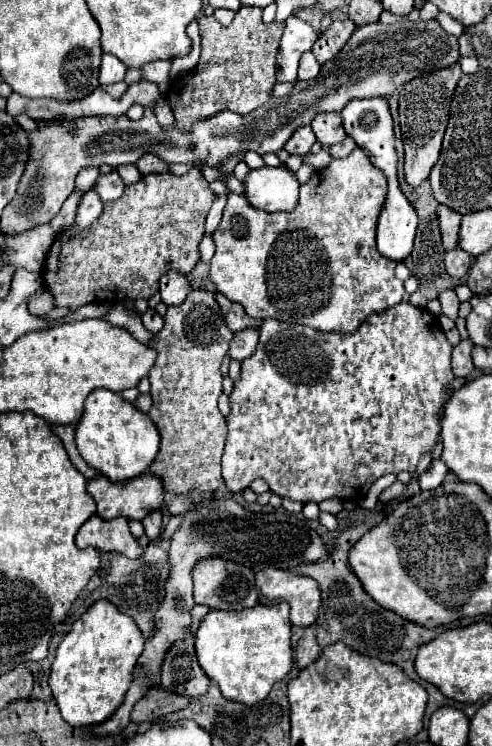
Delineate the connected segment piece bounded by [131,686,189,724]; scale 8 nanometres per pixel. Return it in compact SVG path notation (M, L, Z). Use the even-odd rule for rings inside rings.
M153 688L149 690L149 694L145 694L145 698L141 698L141 702L137 702L137 706L131 712L131 722L153 722L161 716L167 716L171 712L183 710L189 704L187 698L181 698L179 694L169 694L169 690L163 688Z

